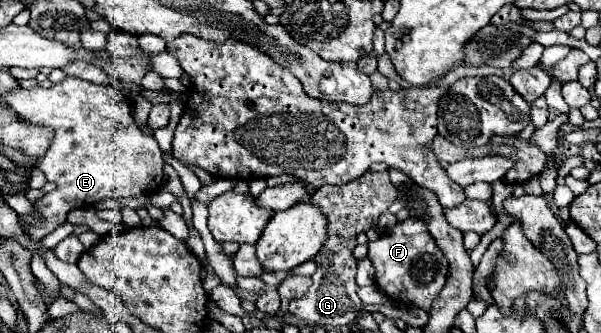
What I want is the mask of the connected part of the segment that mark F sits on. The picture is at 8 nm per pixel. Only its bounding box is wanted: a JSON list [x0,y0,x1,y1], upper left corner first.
[369,216,449,312]

